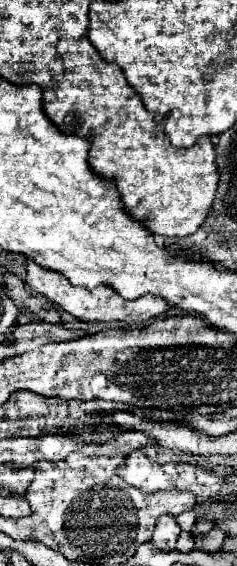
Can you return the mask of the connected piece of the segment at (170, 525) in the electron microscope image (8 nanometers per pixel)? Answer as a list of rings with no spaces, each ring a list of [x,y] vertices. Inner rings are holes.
[[[161,516],[161,520],[157,520],[151,544],[163,550],[175,550],[175,542],[181,534],[181,528],[175,520],[175,516]]]

